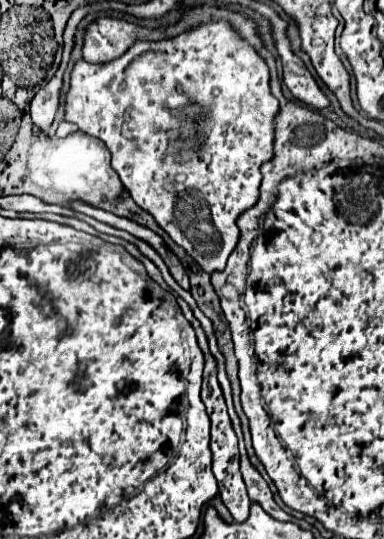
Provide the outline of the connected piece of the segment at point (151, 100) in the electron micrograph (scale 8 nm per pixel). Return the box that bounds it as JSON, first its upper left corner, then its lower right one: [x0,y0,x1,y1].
[65,19,279,275]

